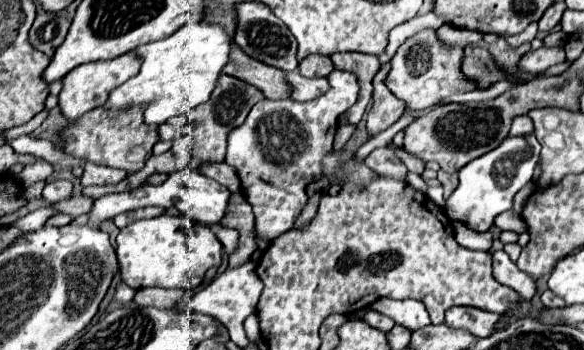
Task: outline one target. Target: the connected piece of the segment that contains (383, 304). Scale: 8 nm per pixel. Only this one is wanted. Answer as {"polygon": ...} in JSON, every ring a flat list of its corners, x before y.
{"polygon":[[379,299,371,305,373,309,381,311,383,315,391,317,397,325,409,327,411,331,421,329,425,325,429,325,429,315,427,309,423,307,423,303,415,301,415,299,403,299,403,301,393,301,393,299]]}

